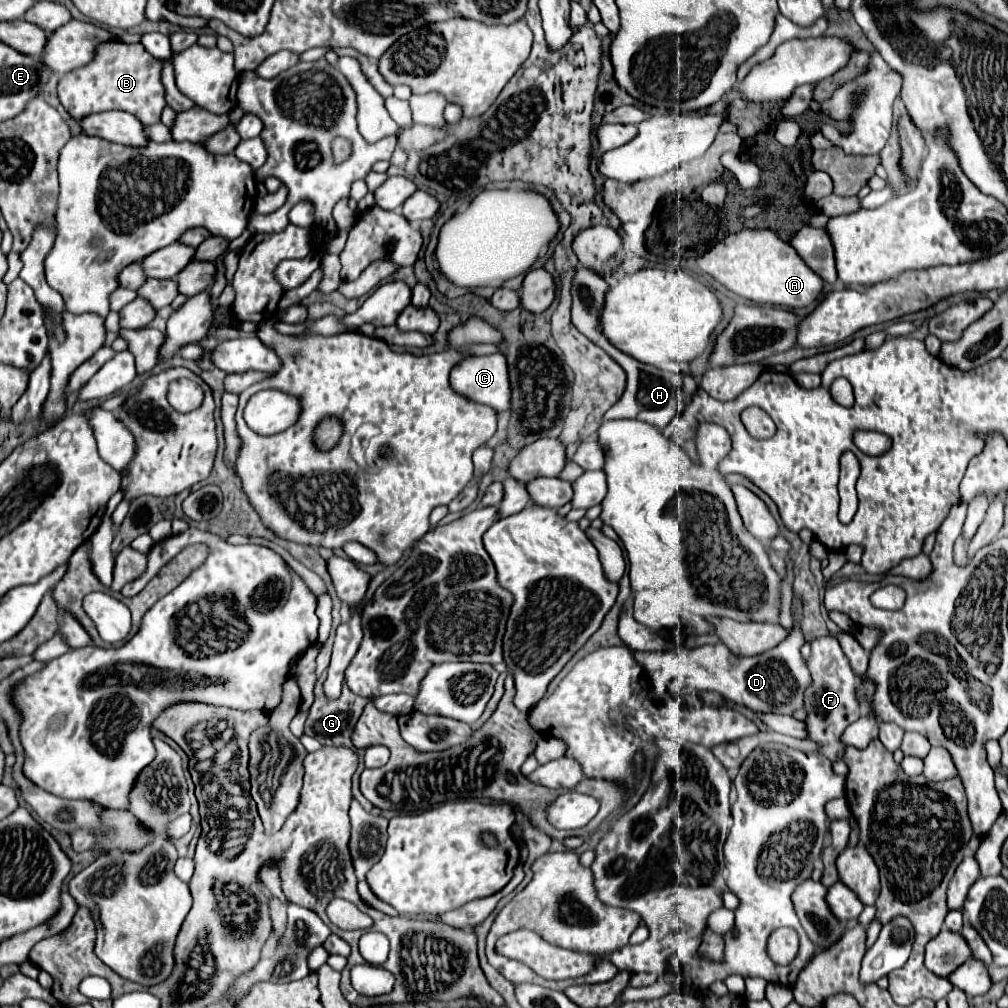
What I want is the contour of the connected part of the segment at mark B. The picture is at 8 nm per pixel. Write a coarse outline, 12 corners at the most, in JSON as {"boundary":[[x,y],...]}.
{"boundary":[[114,40],[68,72],[58,96],[74,120],[124,110],[158,124],[162,66]]}

